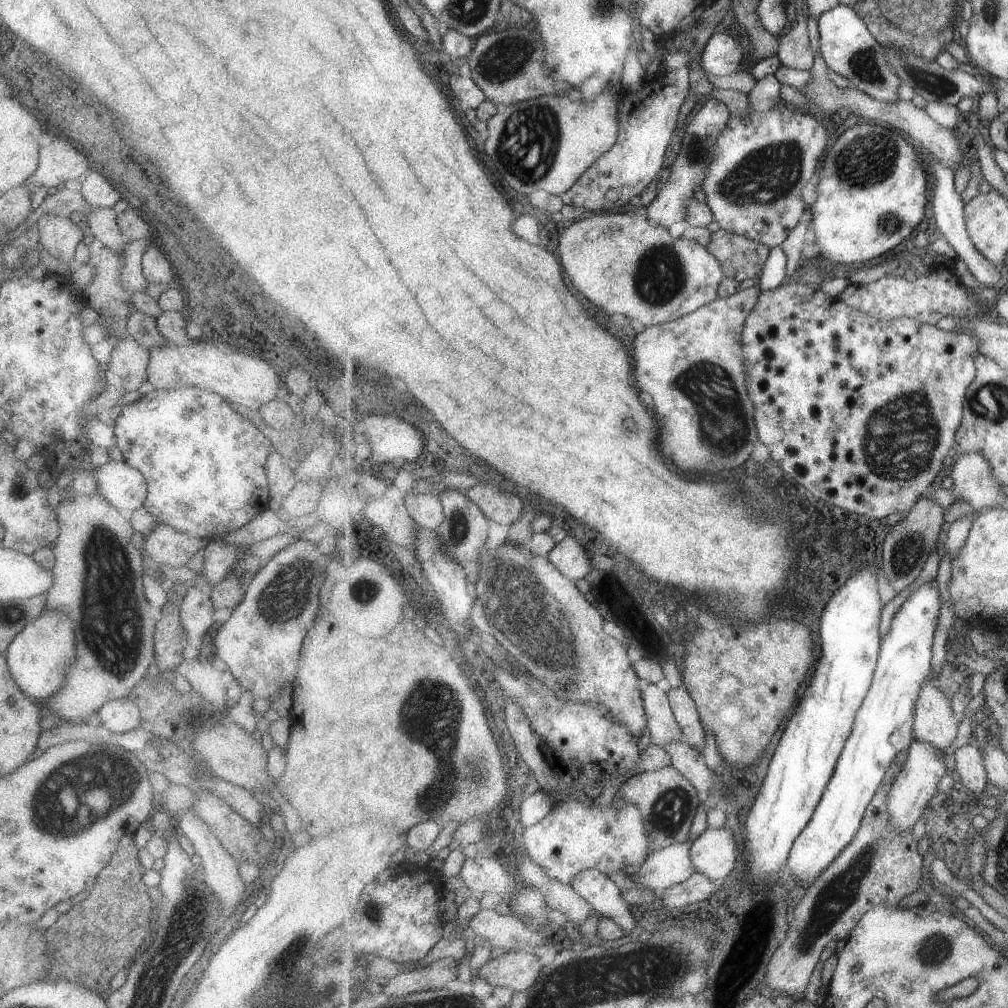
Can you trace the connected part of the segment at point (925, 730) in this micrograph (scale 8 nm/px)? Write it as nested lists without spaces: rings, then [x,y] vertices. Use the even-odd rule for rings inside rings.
[[[927,683],[921,690],[919,700],[939,700],[941,704],[917,704],[913,731],[920,740],[929,740],[938,750],[952,750],[957,735],[958,716],[952,708],[951,700],[941,692],[942,684]],[[935,690],[935,698],[933,698]]]

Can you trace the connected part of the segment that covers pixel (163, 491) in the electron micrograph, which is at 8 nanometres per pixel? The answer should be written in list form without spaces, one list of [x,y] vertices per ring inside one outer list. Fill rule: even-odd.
[[[177,387],[171,390],[153,390],[145,396],[141,396],[135,402],[122,406],[120,413],[116,415],[114,427],[112,427],[116,448],[121,452],[122,460],[135,468],[146,483],[147,496],[143,507],[145,511],[153,515],[165,528],[170,528],[173,532],[183,532],[191,537],[212,540],[215,536],[223,536],[227,532],[233,532],[241,528],[259,512],[268,509],[269,490],[267,490],[267,478],[263,472],[263,462],[265,458],[273,452],[276,447],[284,446],[285,442],[268,433],[260,424],[248,421],[243,418],[242,414],[235,412],[227,402],[223,402],[217,394],[199,390],[195,387]]]

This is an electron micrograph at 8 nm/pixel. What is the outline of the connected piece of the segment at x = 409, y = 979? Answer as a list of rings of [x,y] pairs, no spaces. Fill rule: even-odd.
[[[456,955],[431,963],[427,968],[409,971],[409,974],[397,976],[389,986],[387,994],[395,997],[405,997],[413,993],[443,989],[445,984],[457,978]]]

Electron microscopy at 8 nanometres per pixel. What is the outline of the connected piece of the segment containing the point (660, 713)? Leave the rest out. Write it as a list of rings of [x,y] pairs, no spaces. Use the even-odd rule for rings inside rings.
[[[656,683],[643,685],[643,700],[647,712],[651,745],[665,749],[672,741],[684,740],[681,724],[675,717],[670,698]]]

